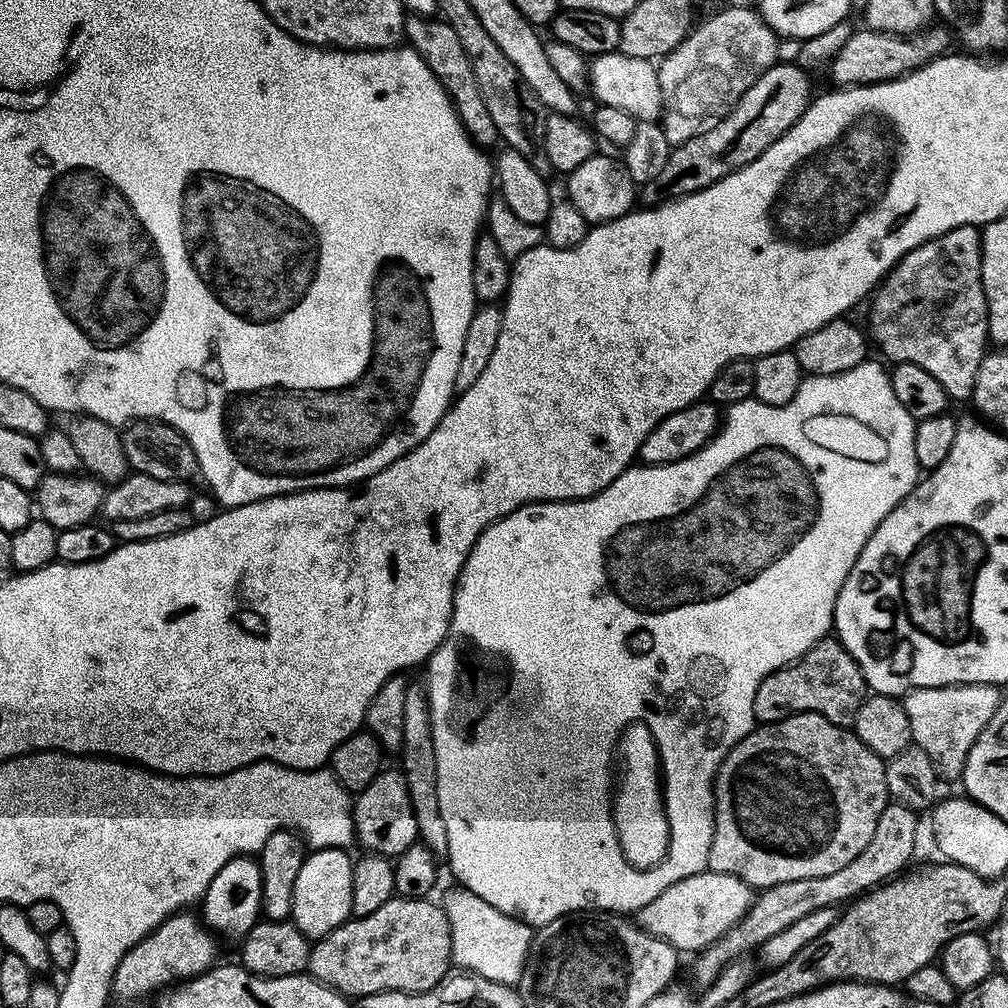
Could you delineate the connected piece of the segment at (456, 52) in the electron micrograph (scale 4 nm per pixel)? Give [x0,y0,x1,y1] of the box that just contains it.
[404,15,500,150]

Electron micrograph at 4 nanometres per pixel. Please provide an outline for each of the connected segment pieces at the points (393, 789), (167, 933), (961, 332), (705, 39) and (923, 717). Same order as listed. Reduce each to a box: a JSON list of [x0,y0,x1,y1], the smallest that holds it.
[[352,771,418,858],[112,914,217,1000],[867,224,990,402],[658,7,778,146],[902,684,1002,781]]

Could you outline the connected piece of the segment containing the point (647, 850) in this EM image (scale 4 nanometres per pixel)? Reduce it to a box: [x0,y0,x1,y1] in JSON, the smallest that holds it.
[613,722,668,868]

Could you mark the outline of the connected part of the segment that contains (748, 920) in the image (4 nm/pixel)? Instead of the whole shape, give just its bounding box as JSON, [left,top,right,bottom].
[692,802,917,986]

